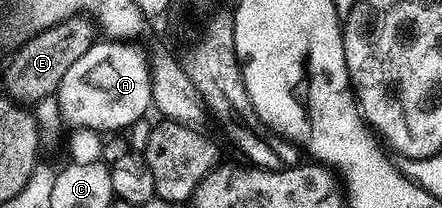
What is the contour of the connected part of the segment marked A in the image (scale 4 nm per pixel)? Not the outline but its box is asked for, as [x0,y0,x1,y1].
[55,39,153,134]

